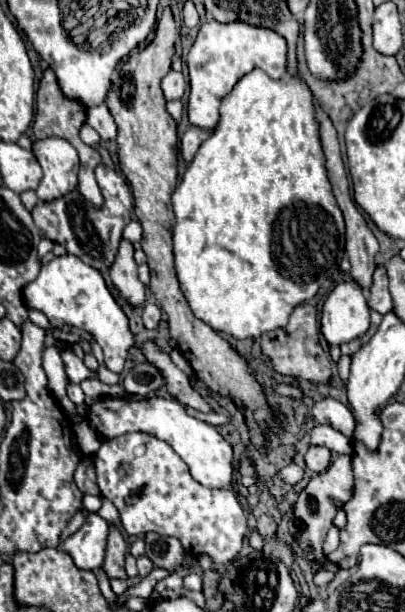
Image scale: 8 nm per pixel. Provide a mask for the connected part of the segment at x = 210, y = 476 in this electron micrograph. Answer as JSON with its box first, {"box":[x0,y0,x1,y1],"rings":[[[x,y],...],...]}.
{"box":[89,398,233,488],"rings":[[[101,398],[89,406],[89,420],[101,438],[109,440],[127,432],[147,432],[163,442],[167,442],[181,460],[189,466],[191,476],[207,488],[225,488],[233,478],[233,450],[217,432],[215,426],[197,420],[187,414],[185,406],[175,398],[149,398],[145,402],[121,400],[121,398]]]}

